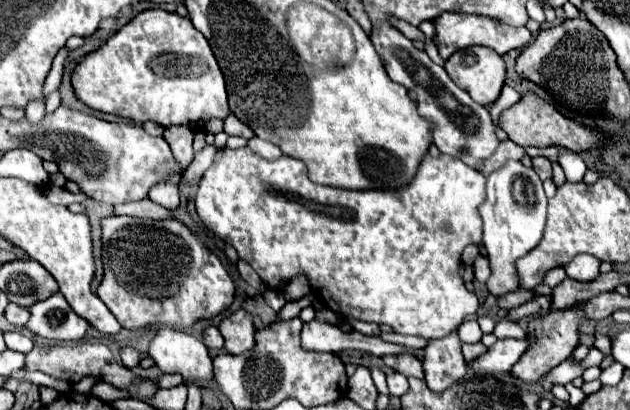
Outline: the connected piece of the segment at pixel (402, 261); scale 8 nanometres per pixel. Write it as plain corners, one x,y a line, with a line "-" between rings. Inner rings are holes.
224,147
224,149
216,151
212,165
204,171
204,175
200,179
198,193
196,193
196,211
198,211
200,219
202,219
202,223
208,229
212,229
220,239
228,241
238,251
238,257
246,259
254,267
254,271
262,277
262,281
266,285
270,285
274,289
282,289
292,277
296,277
298,273
306,273
308,279
310,279
312,289
328,305
338,303
340,305
338,313
342,313
342,315
352,315
352,317
356,317
360,321
370,321
370,323
386,323
388,327
392,327
392,331
396,331
400,335
416,335
416,337
424,337
424,339
442,339
450,331
454,331
456,325
460,325
466,315
474,315
478,311
478,297
464,287
462,277
458,273
458,267
460,267
460,253
462,253
462,249
466,245
470,245
470,243
480,243
482,241
482,219
478,215
478,205
486,197
484,183
486,183
486,177
482,173
478,173
476,169
464,165
456,157
446,155
446,153
440,153
440,157
432,157
432,155
424,153
414,179
408,185
400,187
398,193
380,193
380,191
372,191
372,189
348,191
348,189
338,189
338,187
312,183
310,177
308,177
306,165
300,159
282,155
282,157
274,159
274,161
268,161
268,159
260,157
258,153
254,153
250,147
240,147
240,149
-
286,193
298,195
298,197
302,197
306,201
312,201
312,203
324,205
324,207
336,207
338,215
332,217
332,215
326,215
326,213
310,213
310,209
304,209
302,203
298,203
298,197
294,197
294,199
278,197
278,195
286,195

